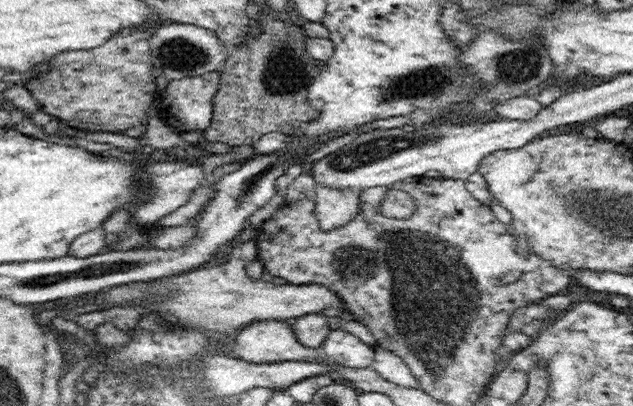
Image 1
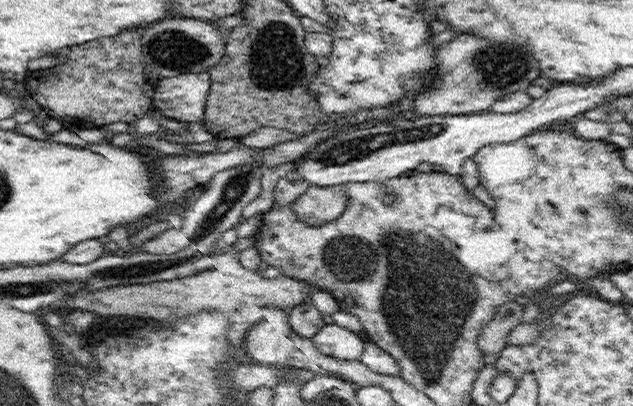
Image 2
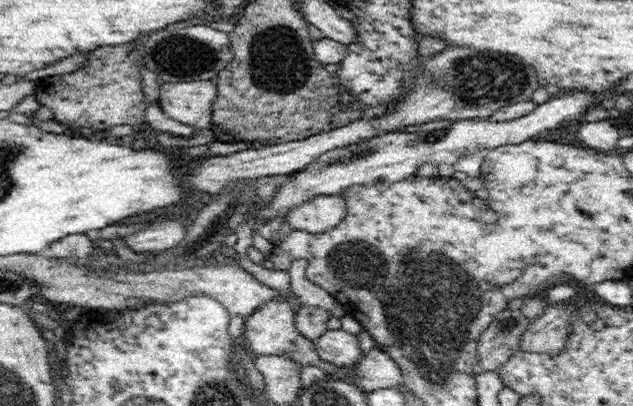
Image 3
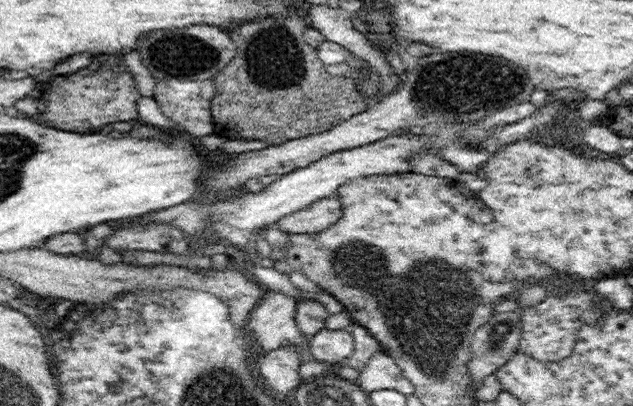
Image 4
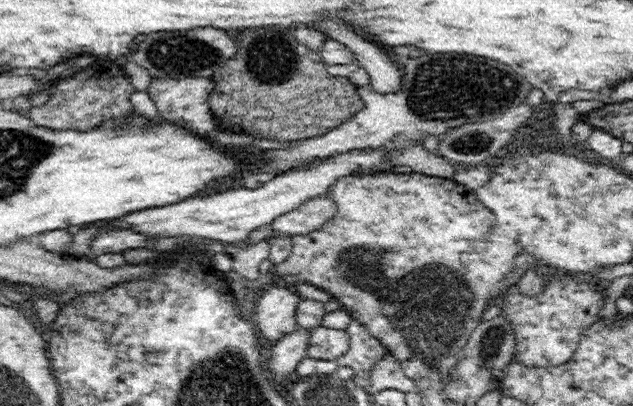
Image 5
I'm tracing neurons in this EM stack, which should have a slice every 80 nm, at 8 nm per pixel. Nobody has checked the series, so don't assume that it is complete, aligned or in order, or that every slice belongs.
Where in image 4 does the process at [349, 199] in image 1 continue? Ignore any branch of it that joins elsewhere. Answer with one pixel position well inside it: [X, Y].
[325, 213]

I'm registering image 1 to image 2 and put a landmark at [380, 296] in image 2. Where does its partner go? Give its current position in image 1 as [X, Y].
[386, 301]

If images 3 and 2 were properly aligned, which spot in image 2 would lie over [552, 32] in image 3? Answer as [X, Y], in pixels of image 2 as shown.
[546, 27]

